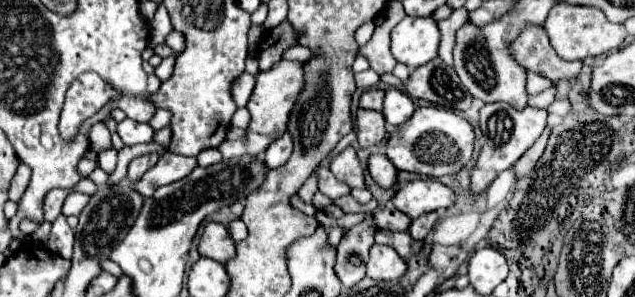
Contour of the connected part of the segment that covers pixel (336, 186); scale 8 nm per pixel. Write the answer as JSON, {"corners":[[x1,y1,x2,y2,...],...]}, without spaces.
{"corners":[[321,165,317,169,317,181,319,181,319,191,331,199,337,199,341,195,349,193,349,187,345,187,345,183,337,181,335,175,329,171,327,165]]}

